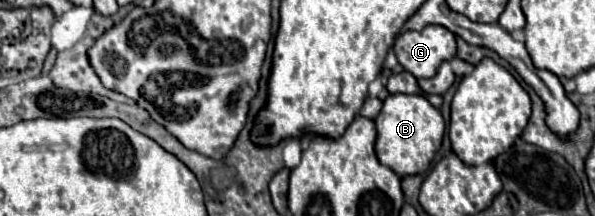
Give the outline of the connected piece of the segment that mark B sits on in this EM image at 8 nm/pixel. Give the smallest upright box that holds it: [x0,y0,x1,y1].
[375,93,445,177]

